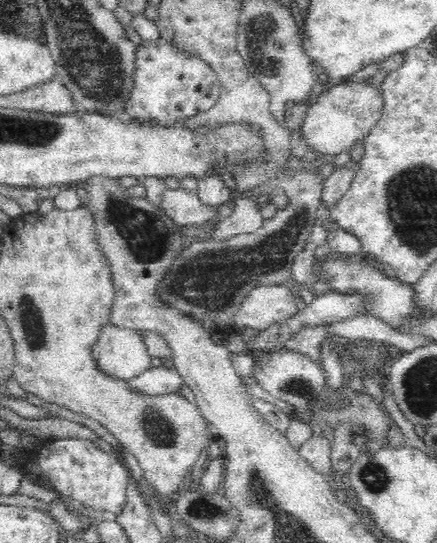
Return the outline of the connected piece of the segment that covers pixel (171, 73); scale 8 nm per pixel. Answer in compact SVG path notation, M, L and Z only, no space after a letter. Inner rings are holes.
M159 37L159 39L155 39L155 41L144 41L143 39L143 45L137 46L137 53L135 53L135 85L133 85L131 97L127 99L127 115L132 120L141 119L143 123L149 123L149 121L155 120L159 126L175 126L180 124L181 121L187 119L187 117L194 117L207 113L220 98L221 88L222 83L219 79L219 76L215 73L215 70L210 66L209 63L200 59L200 57L189 57L188 55L185 55L183 51L179 51L161 37Z

